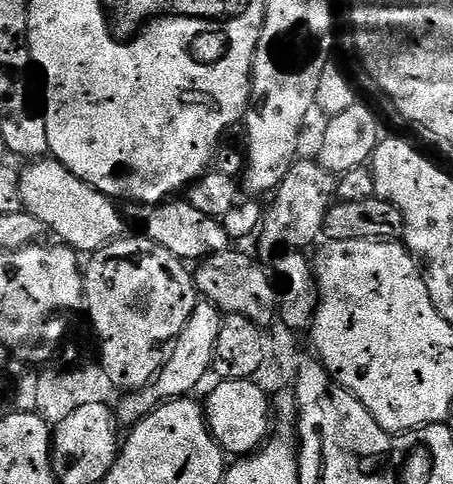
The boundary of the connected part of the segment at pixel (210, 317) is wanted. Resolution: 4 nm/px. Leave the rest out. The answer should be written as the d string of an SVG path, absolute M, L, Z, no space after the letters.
M208 300L198 301L195 312L191 316L191 320L185 326L185 330L177 337L175 345L168 351L165 359L165 365L161 368L161 373L157 375L155 381L146 386L144 390L134 390L126 393L119 402L119 414L122 419L125 418L129 424L136 423L138 420L145 417L152 410L157 409L162 402L175 398L184 398L192 395L193 389L204 380L205 377L210 377L213 369L213 357L215 356L215 344L219 344L219 330L223 321L222 311L218 310L212 302Z

